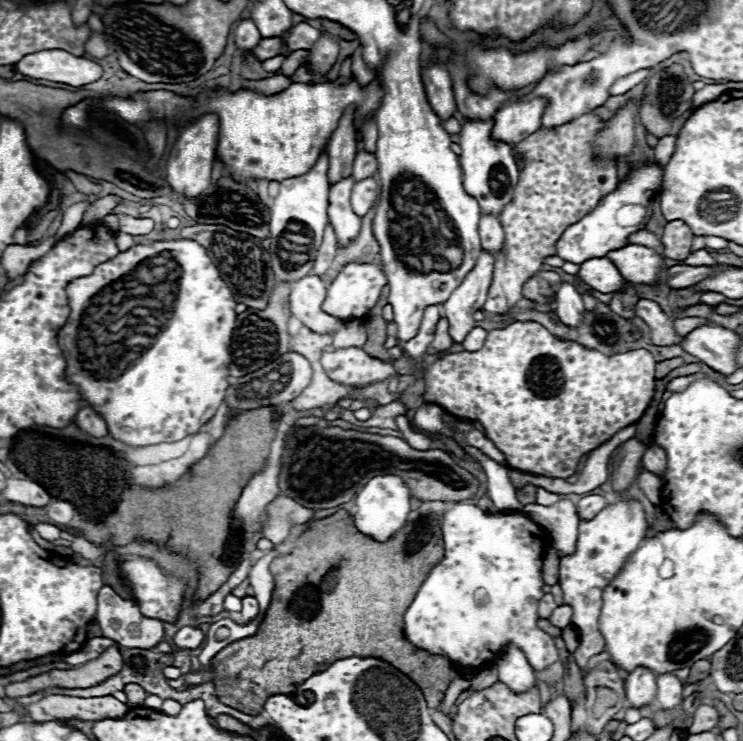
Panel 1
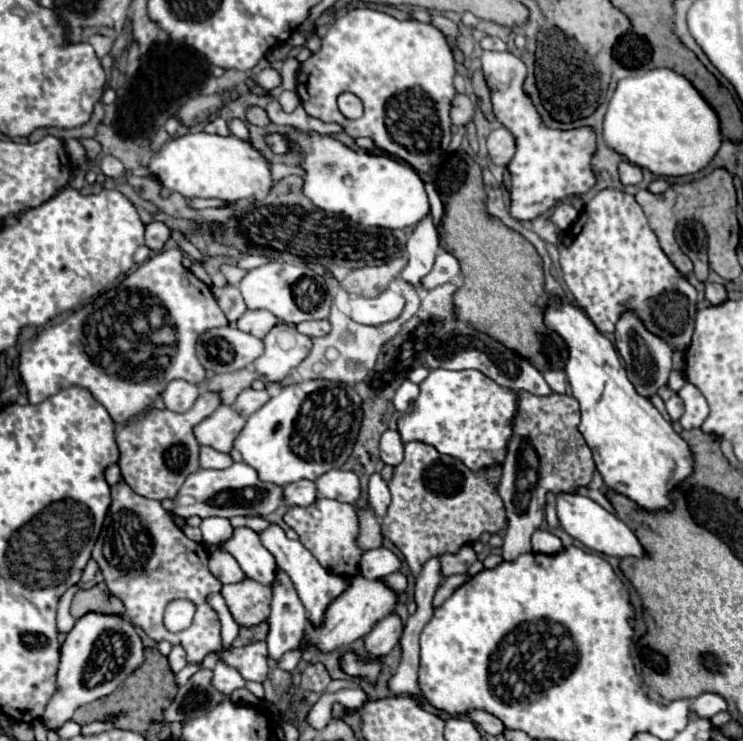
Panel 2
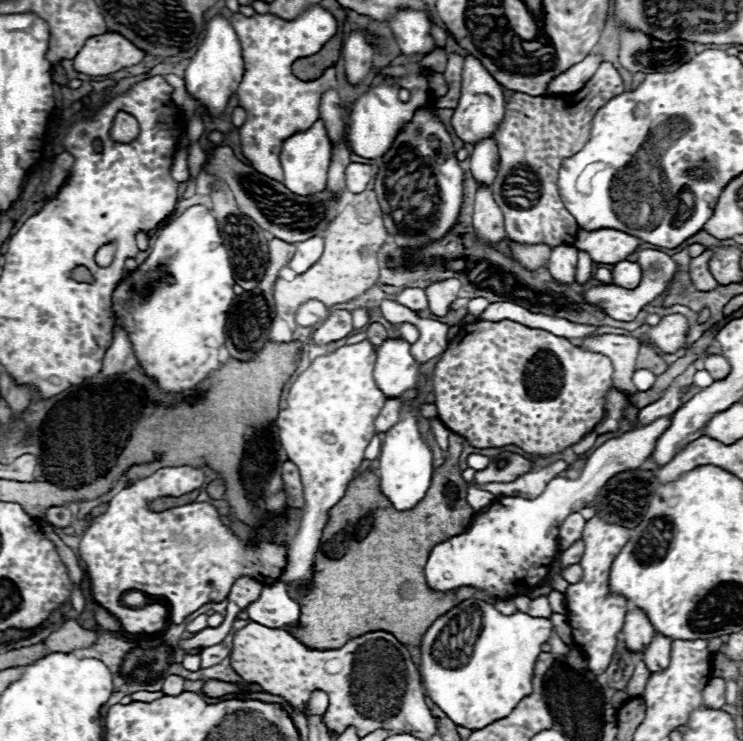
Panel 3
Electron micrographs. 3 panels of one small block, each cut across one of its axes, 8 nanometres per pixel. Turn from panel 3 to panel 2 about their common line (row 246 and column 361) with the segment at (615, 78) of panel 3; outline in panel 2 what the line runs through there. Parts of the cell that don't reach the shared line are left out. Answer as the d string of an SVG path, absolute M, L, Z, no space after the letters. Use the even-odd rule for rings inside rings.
M316 498L316 502L306 508L300 508L300 506L290 508L284 516L284 522L298 532L300 542L328 572L338 574L342 578L352 578L358 574L356 562L360 562L362 550L356 546L358 522L356 522L356 510L352 504L332 502L330 498Z

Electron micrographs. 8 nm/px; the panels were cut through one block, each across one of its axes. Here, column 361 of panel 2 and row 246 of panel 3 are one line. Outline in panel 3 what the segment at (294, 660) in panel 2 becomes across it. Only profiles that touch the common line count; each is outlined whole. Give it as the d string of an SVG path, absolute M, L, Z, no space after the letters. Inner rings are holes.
M602 228L596 232L578 230L574 246L578 246L578 250L588 252L590 258L598 264L614 264L634 254L640 246L640 240L612 228Z

